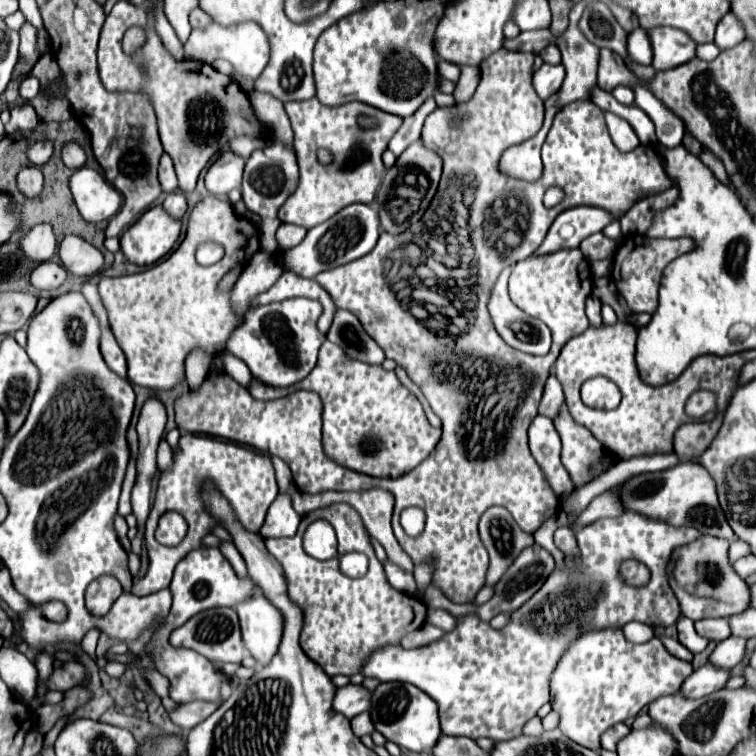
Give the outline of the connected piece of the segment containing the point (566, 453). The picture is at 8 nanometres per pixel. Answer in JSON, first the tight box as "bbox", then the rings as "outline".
{"bbox":[554,405,616,487],"outline":[[[566,405],[554,419],[554,427],[562,439],[562,465],[568,469],[576,487],[582,487],[590,481],[588,467],[594,461],[602,457],[610,457],[612,461],[616,461],[616,457],[606,447],[602,447],[602,443],[586,427],[578,425],[570,417]]]}

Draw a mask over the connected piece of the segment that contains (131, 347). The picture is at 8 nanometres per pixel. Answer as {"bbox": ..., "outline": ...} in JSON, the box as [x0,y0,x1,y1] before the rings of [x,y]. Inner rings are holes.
{"bbox":[98,199,260,389],"outline":[[[200,199],[190,211],[184,241],[170,257],[166,257],[162,263],[156,263],[154,267],[150,267],[142,273],[100,279],[98,291],[100,291],[102,303],[108,311],[108,323],[110,323],[110,329],[112,329],[118,345],[122,347],[122,351],[126,355],[128,379],[134,385],[142,385],[142,387],[150,387],[150,389],[172,389],[174,385],[184,381],[184,359],[194,347],[202,347],[210,353],[218,353],[226,347],[226,339],[242,323],[242,319],[238,319],[230,307],[230,293],[218,293],[216,287],[226,271],[250,261],[258,249],[260,249],[258,229],[248,219],[236,215],[232,211],[232,207],[226,205],[222,223],[208,225],[208,201]],[[208,241],[222,245],[226,255],[218,263],[204,267],[204,265],[196,263],[194,253],[202,243],[208,243]]]}

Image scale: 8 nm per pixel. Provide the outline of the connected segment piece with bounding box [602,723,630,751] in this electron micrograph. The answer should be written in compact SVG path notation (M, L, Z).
M624 723L614 725L612 729L608 729L608 731L602 735L602 747L614 751L614 749L616 749L616 743L618 743L622 737L626 737L628 733L630 733L630 727L626 727Z

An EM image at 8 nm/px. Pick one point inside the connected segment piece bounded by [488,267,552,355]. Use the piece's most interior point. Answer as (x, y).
(521, 331)

